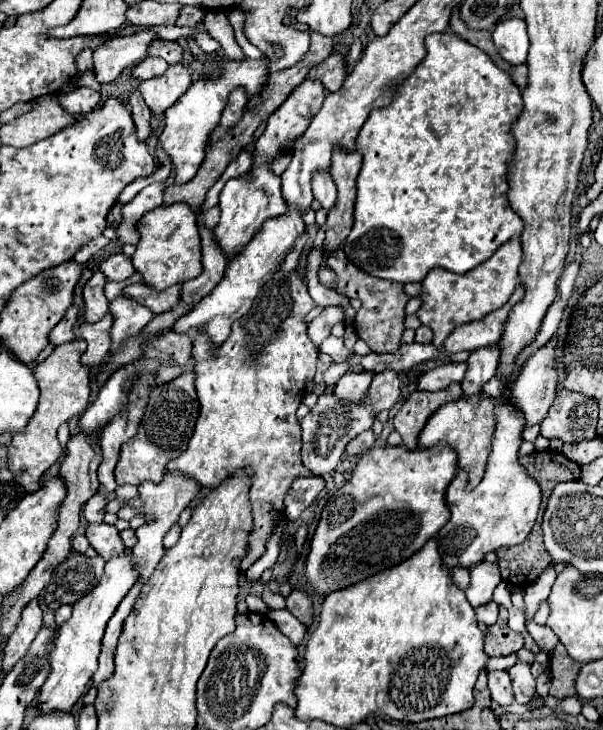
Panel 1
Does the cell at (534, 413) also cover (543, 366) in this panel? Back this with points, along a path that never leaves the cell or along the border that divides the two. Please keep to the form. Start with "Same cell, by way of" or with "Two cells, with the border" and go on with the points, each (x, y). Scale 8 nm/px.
Same cell, by way of (531, 390)

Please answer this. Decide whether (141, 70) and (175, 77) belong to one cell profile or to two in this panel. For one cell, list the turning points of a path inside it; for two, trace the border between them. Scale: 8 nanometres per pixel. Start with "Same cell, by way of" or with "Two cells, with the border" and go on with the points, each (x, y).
Two cells, with the border (139, 83), (141, 81), (147, 81), (147, 79), (161, 77), (161, 75), (164, 75), (167, 72), (169, 65)

